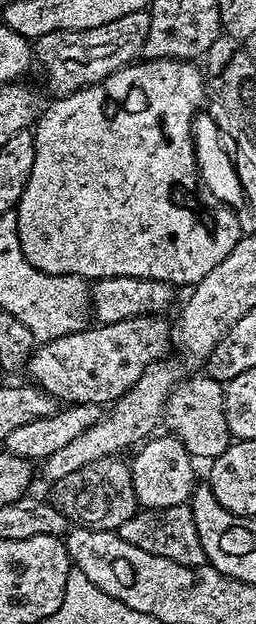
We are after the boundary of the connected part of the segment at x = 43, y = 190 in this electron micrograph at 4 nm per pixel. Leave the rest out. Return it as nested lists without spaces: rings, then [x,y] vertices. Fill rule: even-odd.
[[[147,59],[145,61],[135,61],[127,66],[122,67],[118,71],[113,71],[107,79],[101,79],[98,83],[93,83],[90,87],[82,87],[79,91],[73,91],[70,95],[64,95],[55,98],[54,104],[50,108],[43,110],[39,114],[36,122],[33,124],[32,130],[34,133],[34,148],[36,149],[36,161],[32,161],[32,177],[28,177],[28,185],[24,189],[24,193],[20,197],[16,212],[18,214],[18,235],[20,241],[20,249],[23,250],[24,257],[30,262],[33,267],[40,269],[49,275],[78,275],[81,279],[87,281],[97,281],[99,279],[107,279],[108,277],[144,277],[145,279],[155,279],[156,281],[164,281],[165,283],[173,283],[181,285],[193,285],[198,283],[204,277],[208,277],[208,273],[212,273],[212,269],[216,269],[216,265],[220,265],[220,261],[224,261],[224,257],[228,257],[228,253],[232,253],[232,249],[240,238],[238,229],[238,217],[233,210],[227,206],[211,205],[205,207],[202,204],[200,194],[200,184],[198,174],[195,171],[193,137],[190,133],[190,127],[193,125],[194,116],[200,111],[203,106],[202,98],[208,95],[208,88],[204,78],[204,71],[197,62],[187,61],[184,59]]]

